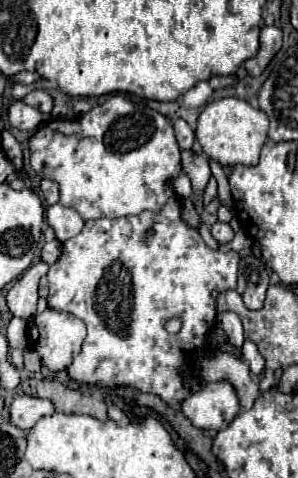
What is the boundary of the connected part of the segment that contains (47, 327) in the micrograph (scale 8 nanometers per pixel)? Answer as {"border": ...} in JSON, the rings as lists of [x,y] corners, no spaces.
{"border":[[[46,309],[28,323],[30,347],[42,357],[42,365],[56,373],[70,367],[86,337],[86,325],[70,313]]]}

